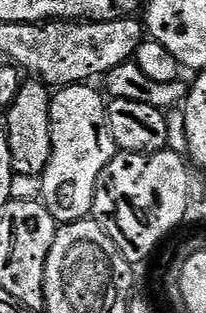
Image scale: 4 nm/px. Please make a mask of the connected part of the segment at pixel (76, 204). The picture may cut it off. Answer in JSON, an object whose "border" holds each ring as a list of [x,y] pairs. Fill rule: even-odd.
{"border":[[[89,83],[67,85],[56,90],[53,97],[53,154],[46,167],[43,180],[45,189],[53,196],[52,204],[55,206],[55,216],[58,222],[72,223],[83,221],[90,216],[93,204],[97,201],[97,184],[102,184],[109,165],[117,156],[119,150],[113,132],[109,126],[109,110],[104,96],[93,90]]]}

